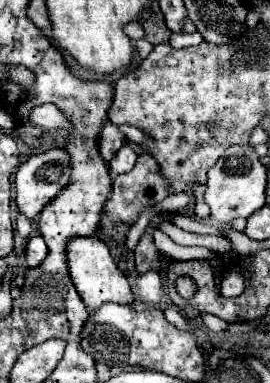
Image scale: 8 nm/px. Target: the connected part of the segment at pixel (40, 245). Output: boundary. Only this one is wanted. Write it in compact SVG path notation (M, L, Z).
M36 235L36 237L28 239L24 251L26 251L26 263L28 263L28 267L38 267L44 261L44 257L46 257L48 247L46 247L44 239L40 235Z

